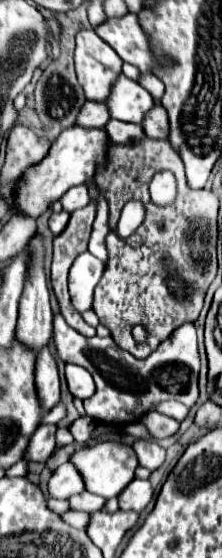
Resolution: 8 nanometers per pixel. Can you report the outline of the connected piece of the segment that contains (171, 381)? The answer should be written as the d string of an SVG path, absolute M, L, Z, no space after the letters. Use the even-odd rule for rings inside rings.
M57 314L53 320L55 330L55 346L61 360L79 364L85 370L91 372L97 392L87 398L85 412L97 422L105 422L109 426L127 426L149 414L149 410L155 410L159 402L165 400L179 400L185 406L193 406L199 398L199 348L197 348L197 334L193 324L179 326L165 342L159 344L159 348L145 360L137 360L133 354L129 354L123 348L117 348L113 338L87 338L73 330L67 322L63 322L63 316Z

